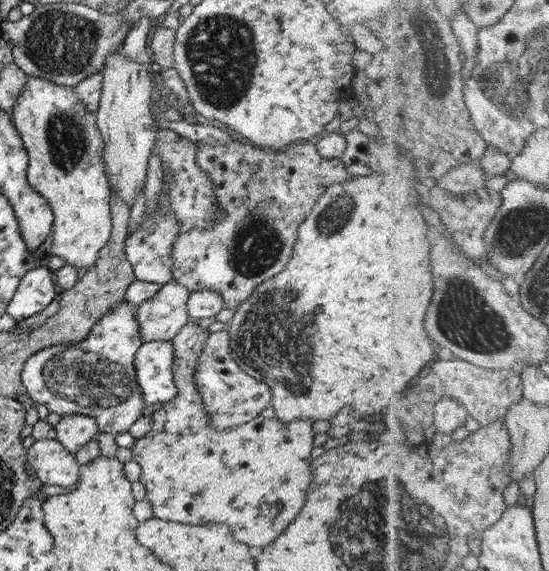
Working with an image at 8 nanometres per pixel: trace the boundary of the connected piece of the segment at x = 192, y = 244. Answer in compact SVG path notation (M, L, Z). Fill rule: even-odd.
M214 124L227 131L233 139L215 146L196 145L194 159L213 182L212 191L218 209L214 221L205 228L192 228L178 234L170 252L171 272L172 278L190 293L205 289L215 291L222 300L222 308L235 310L260 282L284 269L292 253L299 223L307 216L318 196L323 194L325 187L331 183L346 181L349 177L341 159L319 157L313 147L313 141L289 144L280 150L270 150L236 136L235 132L231 132L223 124Z

